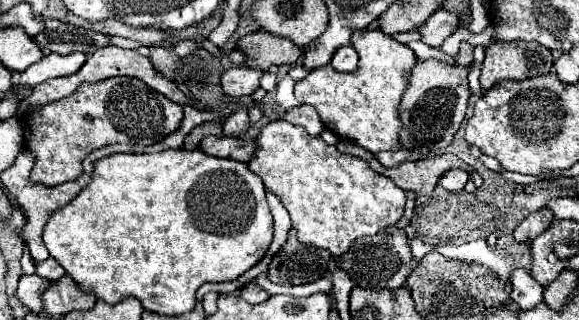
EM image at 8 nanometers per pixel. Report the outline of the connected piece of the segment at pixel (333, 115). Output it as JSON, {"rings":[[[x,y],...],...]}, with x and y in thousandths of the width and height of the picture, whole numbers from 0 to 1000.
{"rings":[[[655,91],[610,103],[610,147],[620,166],[617,222],[585,228],[568,216],[568,203],[541,216],[527,247],[509,259],[509,303],[516,322],[544,334],[558,391],[589,434],[610,434],[644,484],[655,472],[686,472],[693,466],[693,372],[686,334],[706,266],[720,178],[703,141],[686,134]]]}

